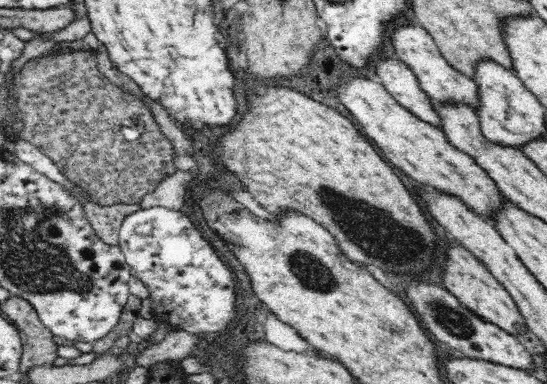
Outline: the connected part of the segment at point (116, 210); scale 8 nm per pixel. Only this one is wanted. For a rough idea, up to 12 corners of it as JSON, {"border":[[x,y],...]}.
{"border":[[73,194],[96,236],[117,246],[124,218],[139,204],[102,206]]}

